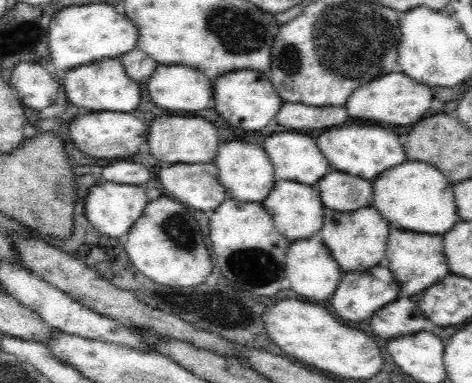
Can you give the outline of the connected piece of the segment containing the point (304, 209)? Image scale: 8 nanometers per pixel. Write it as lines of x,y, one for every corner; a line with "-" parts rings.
275,180
272,190
267,194
261,205
272,217
274,226
288,240
297,241
302,238
310,238
312,234
322,228
324,208
319,190
315,186
304,186
301,182
290,180

